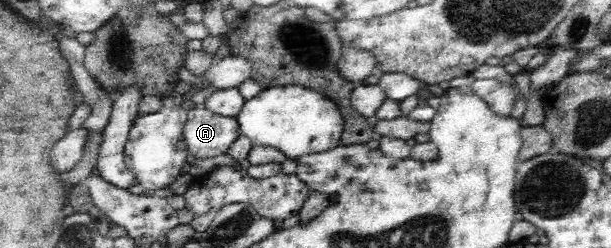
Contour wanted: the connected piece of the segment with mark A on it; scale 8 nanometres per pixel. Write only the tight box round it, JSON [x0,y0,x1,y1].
[184,105,240,158]

